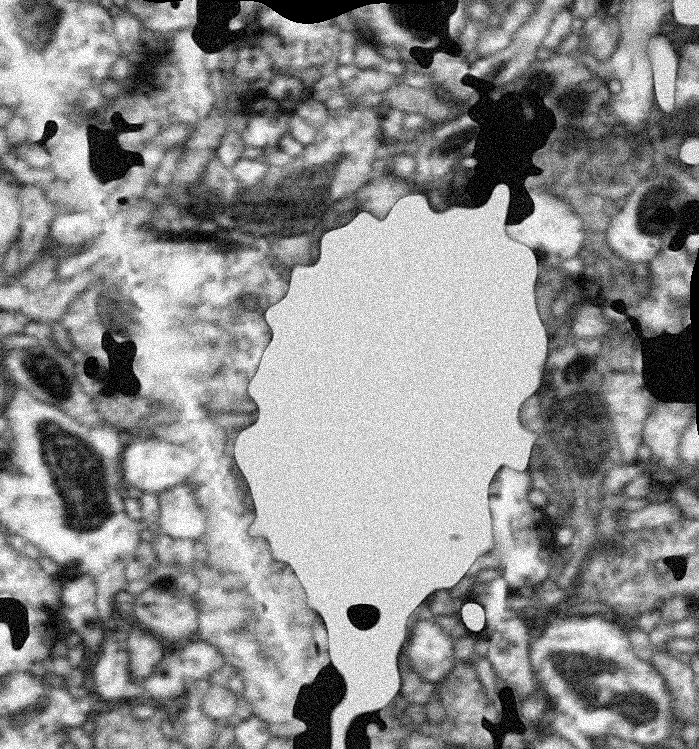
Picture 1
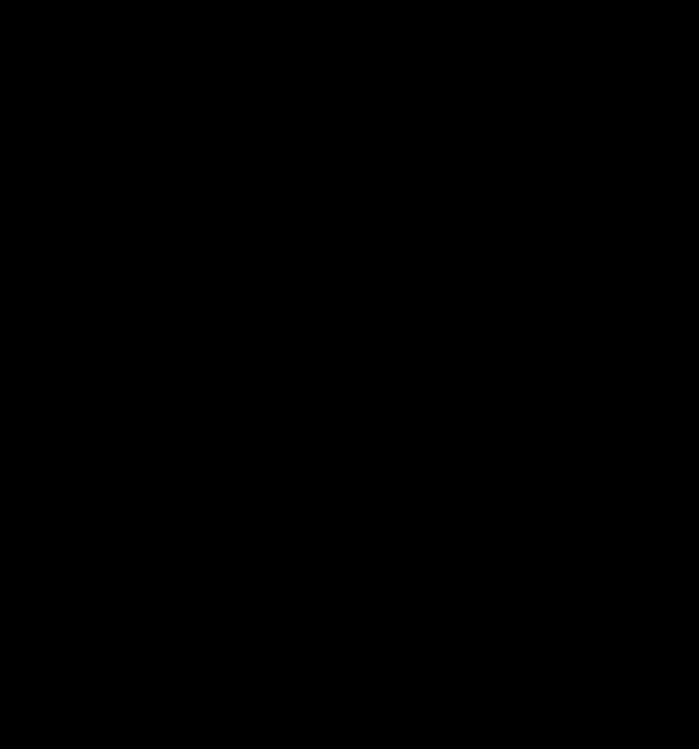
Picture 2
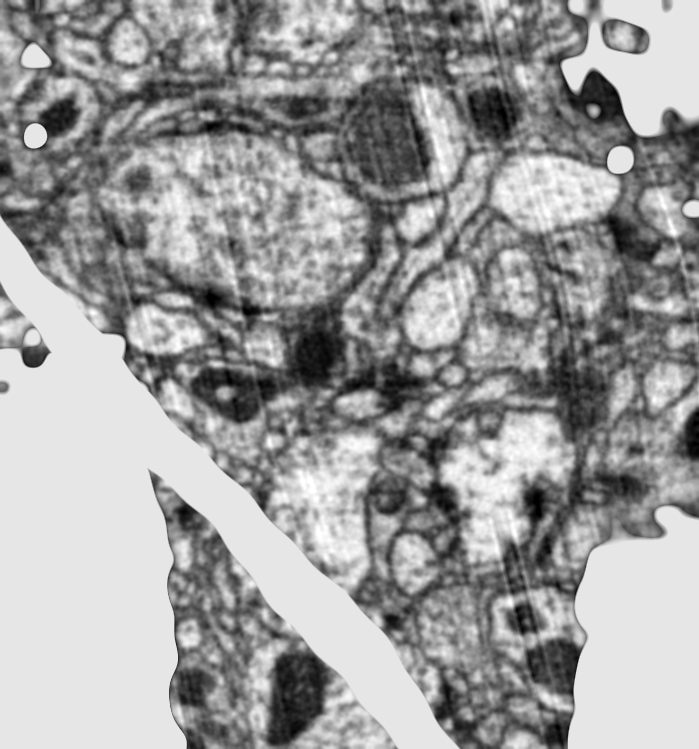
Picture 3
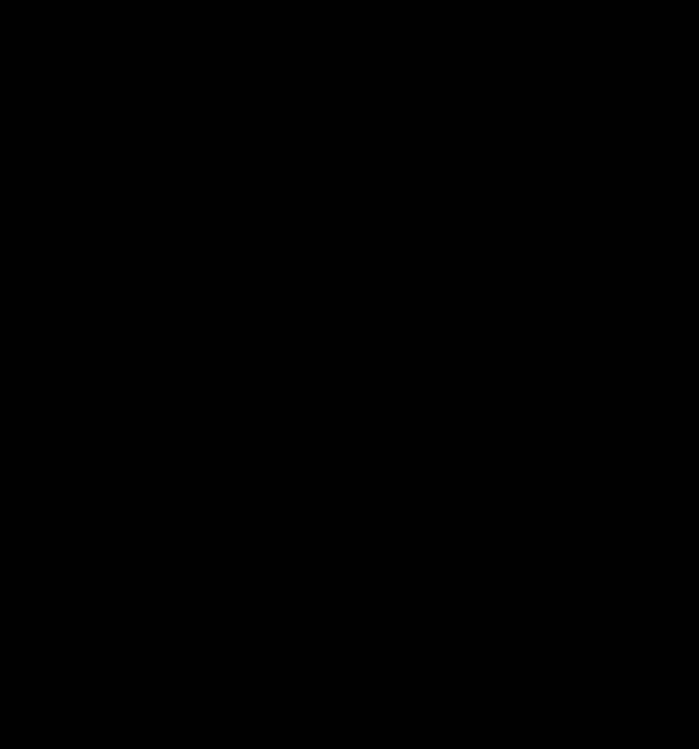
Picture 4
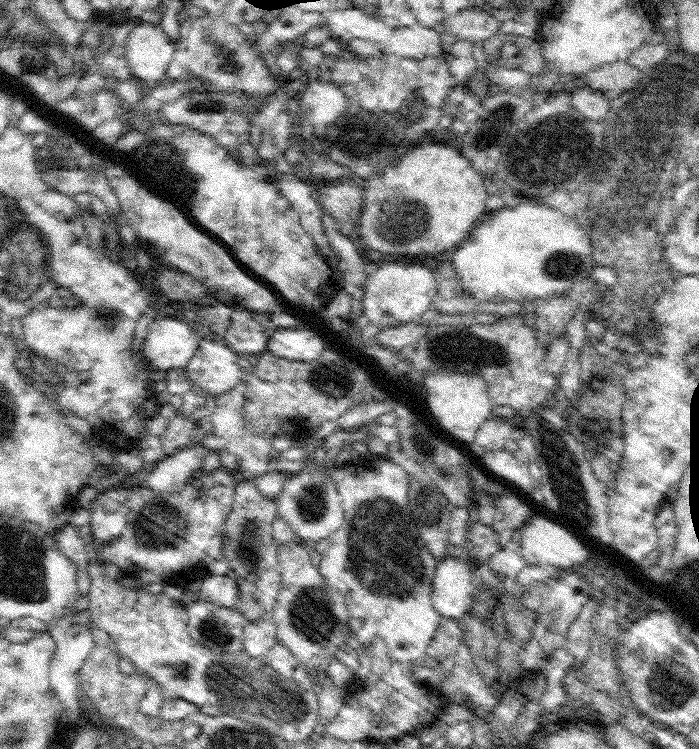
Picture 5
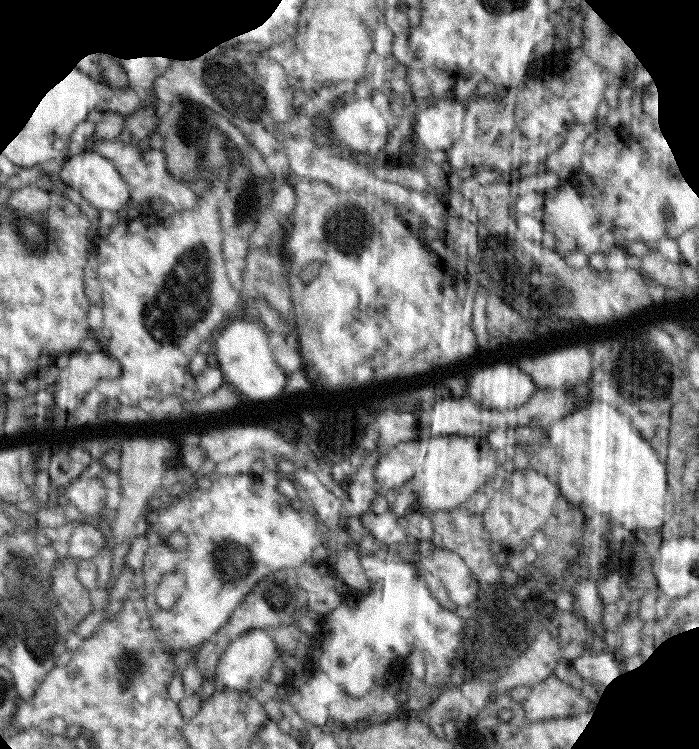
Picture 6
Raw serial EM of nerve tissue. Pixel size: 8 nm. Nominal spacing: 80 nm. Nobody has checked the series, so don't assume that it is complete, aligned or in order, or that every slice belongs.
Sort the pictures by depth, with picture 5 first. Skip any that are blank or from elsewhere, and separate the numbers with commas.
5, 1, 6, 3

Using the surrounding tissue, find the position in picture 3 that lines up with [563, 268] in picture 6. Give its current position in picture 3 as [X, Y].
[327, 68]

